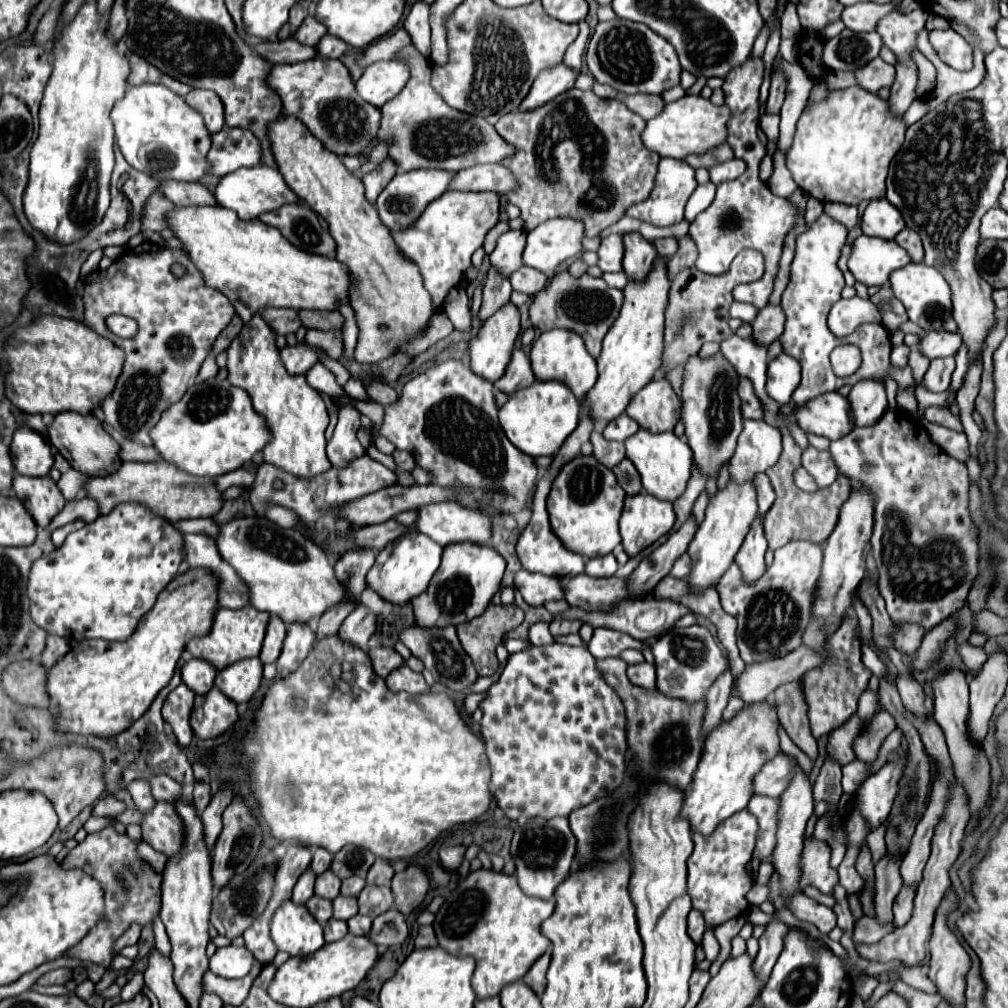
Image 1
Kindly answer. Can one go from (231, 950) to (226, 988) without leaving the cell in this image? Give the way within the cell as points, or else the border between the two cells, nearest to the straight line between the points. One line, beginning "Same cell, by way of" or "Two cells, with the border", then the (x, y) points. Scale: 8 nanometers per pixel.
Two cells, with the border (209, 970), (226, 979), (241, 979), (253, 969), (255, 960)

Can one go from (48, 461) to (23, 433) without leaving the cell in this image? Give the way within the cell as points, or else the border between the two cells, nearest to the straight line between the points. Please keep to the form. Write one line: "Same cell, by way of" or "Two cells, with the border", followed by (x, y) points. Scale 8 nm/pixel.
Same cell, by way of (36, 448)

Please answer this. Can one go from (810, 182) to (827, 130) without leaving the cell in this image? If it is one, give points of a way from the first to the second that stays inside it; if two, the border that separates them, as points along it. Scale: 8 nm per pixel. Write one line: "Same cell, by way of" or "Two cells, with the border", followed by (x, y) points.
Same cell, by way of (822, 157)

